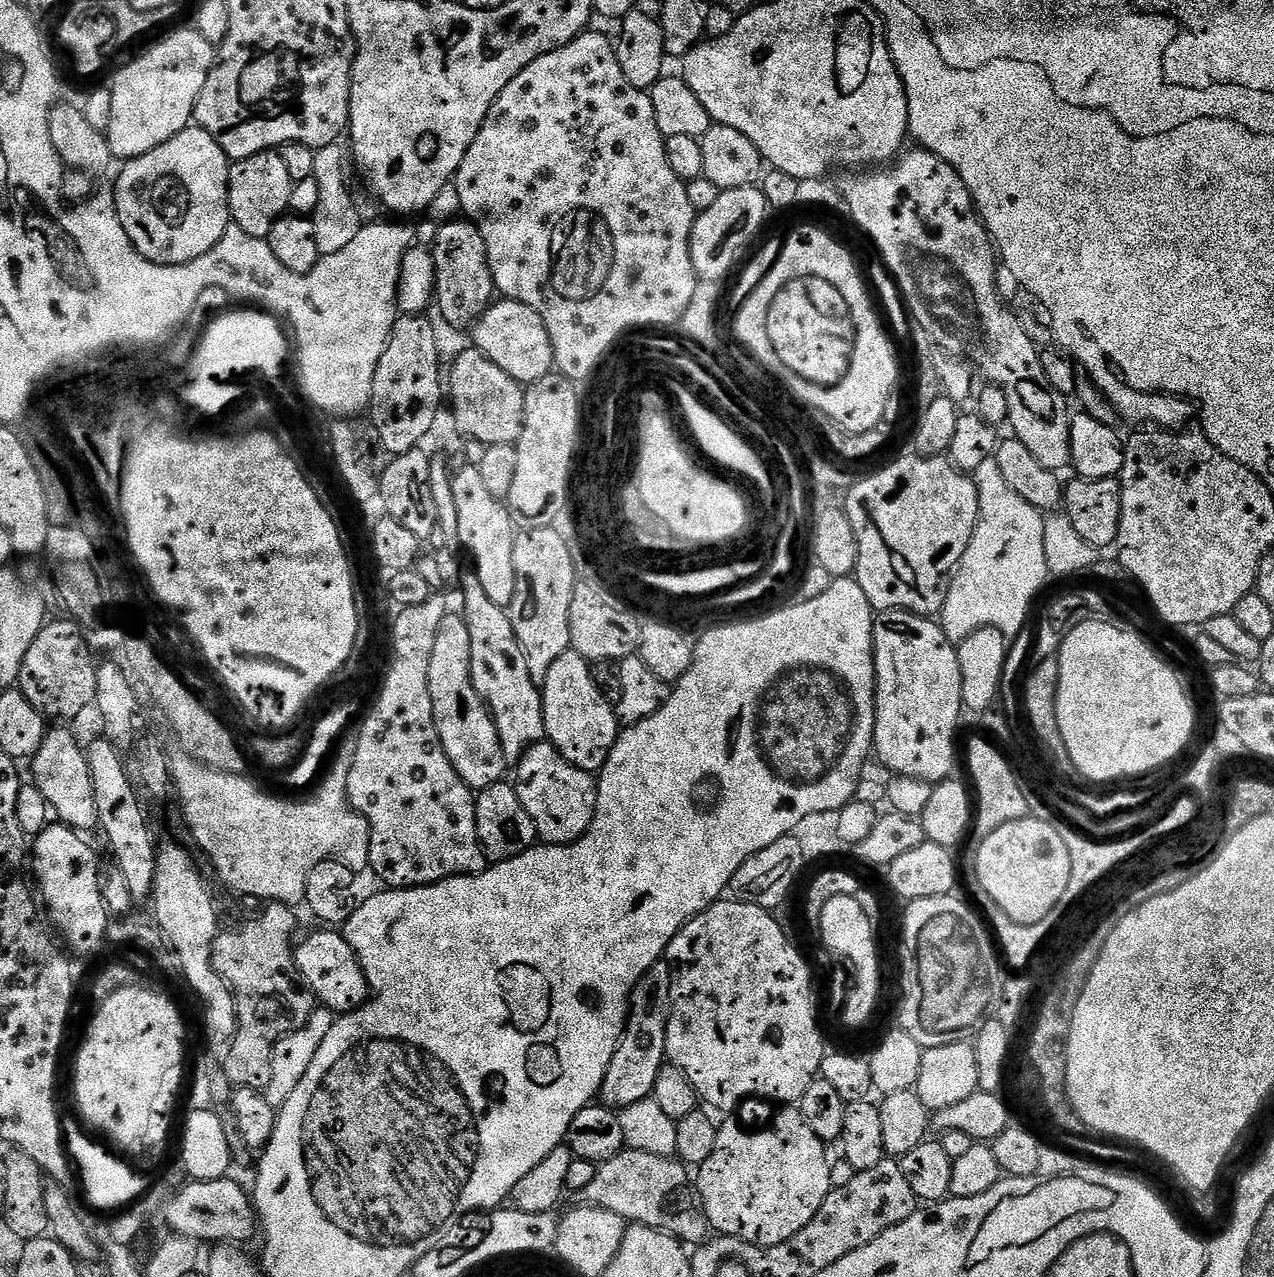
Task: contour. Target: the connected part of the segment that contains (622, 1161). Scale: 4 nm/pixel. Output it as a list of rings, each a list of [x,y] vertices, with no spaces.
[[[625,1150],[610,1158],[610,1162],[597,1167],[594,1182],[590,1182],[586,1193],[587,1203],[610,1214],[618,1214],[625,1222],[641,1224],[647,1228],[659,1228],[661,1232],[675,1236],[685,1245],[699,1246],[709,1239],[710,1225],[708,1219],[704,1217],[703,1207],[698,1203],[693,1189],[692,1192],[688,1189],[688,1172],[689,1169],[681,1164],[679,1159]]]

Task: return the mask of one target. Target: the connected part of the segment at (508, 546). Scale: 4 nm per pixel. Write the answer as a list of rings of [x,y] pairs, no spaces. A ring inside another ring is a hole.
[[[464,466],[452,477],[455,505],[458,508],[458,531],[463,551],[472,555],[478,582],[482,582],[486,594],[498,606],[508,608],[516,597],[516,575],[514,574],[514,538],[517,527],[512,522],[512,513],[504,500],[494,498],[484,484],[479,467]]]

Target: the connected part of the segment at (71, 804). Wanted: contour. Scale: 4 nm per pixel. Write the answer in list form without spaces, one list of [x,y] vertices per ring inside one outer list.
[[[56,726],[45,735],[42,746],[30,761],[30,767],[36,777],[36,789],[44,795],[49,809],[56,812],[61,821],[69,828],[85,830],[95,829],[99,825],[98,806],[94,800],[94,786],[90,780],[90,766],[85,749],[67,732],[67,727]]]

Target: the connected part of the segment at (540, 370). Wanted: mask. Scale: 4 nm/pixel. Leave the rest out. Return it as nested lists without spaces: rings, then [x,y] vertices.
[[[497,299],[488,307],[484,317],[471,329],[471,343],[494,366],[506,370],[510,378],[522,385],[537,384],[544,380],[554,368],[554,350],[550,342],[550,334],[546,334],[546,326],[530,306],[517,300]]]

